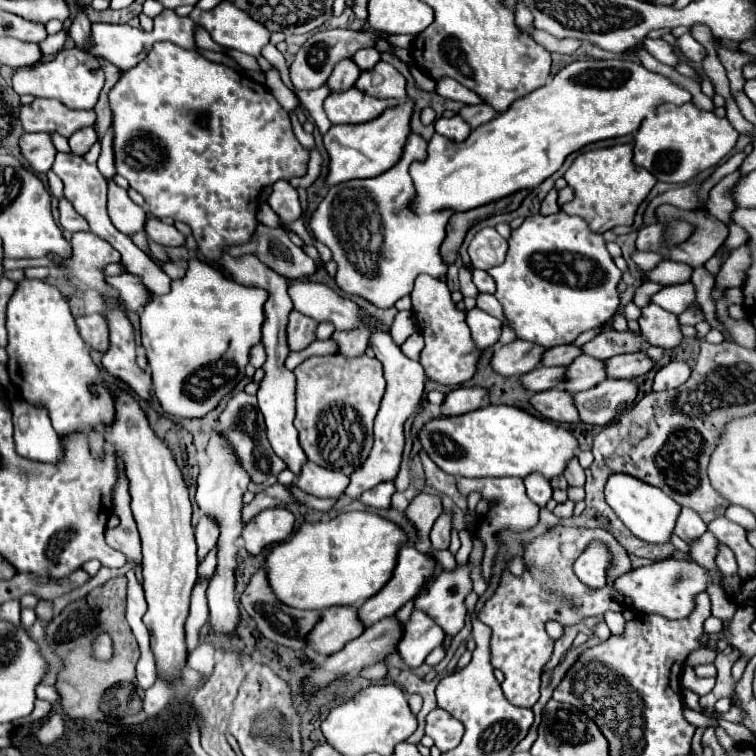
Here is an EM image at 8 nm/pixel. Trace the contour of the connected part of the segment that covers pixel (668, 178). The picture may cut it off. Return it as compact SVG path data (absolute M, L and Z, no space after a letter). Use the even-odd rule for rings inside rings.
M663 104L655 118L641 124L635 134L633 162L649 170L661 182L689 182L705 168L715 166L729 150L735 148L739 132L727 118L717 118L713 112L699 110L695 104Z

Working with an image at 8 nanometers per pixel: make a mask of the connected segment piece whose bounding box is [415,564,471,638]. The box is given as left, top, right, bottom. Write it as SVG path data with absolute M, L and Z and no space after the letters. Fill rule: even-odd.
M471 564L457 566L457 570L439 574L435 582L415 598L415 610L423 610L437 626L443 628L445 636L455 636L465 622L467 608L465 596L471 592Z

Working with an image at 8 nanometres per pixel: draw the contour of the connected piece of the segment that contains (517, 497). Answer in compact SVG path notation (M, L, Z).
M503 476L503 478L459 478L459 490L469 496L473 490L479 490L483 494L485 500L497 500L497 504L491 508L491 512L479 522L479 536L485 542L485 556L483 556L483 574L485 580L489 580L491 576L491 566L493 566L493 556L499 550L497 544L497 534L501 530L513 530L513 532L523 532L531 526L537 524L539 520L539 506L535 502L531 502L531 498L525 494L525 486L523 486L523 478L511 478L511 476Z

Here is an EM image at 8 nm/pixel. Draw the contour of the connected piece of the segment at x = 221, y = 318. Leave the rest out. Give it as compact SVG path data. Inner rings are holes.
M193 258L187 264L185 276L171 282L169 294L153 298L143 308L141 338L153 374L153 390L163 410L179 418L201 418L211 412L219 400L227 396L243 378L249 352L261 342L267 292L257 286L237 284L207 262ZM215 362L233 362L237 376L227 380L209 396L195 398L191 392L187 392L187 378L203 366Z

